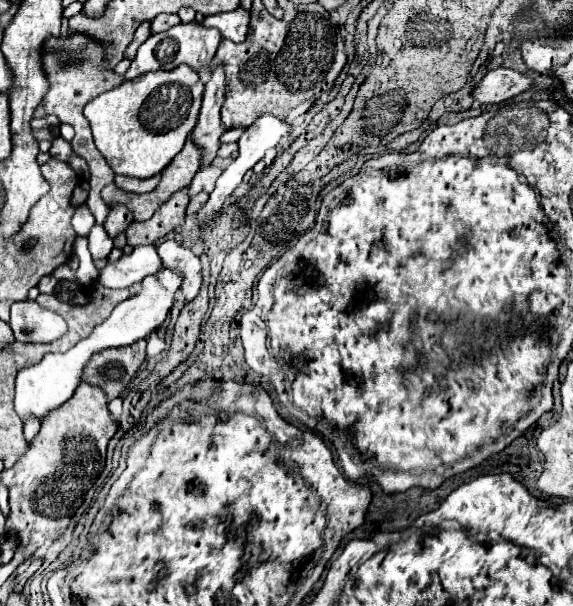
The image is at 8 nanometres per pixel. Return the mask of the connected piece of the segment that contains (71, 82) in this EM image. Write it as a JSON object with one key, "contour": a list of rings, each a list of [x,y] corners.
{"contour":[[[72,34],[72,36],[50,36],[48,42],[44,42],[40,54],[42,54],[42,68],[44,74],[50,82],[50,88],[46,92],[46,96],[42,98],[42,108],[46,114],[56,114],[60,122],[66,122],[70,126],[74,126],[76,136],[72,140],[74,150],[88,160],[90,164],[90,196],[86,200],[90,212],[96,218],[96,224],[104,224],[110,208],[104,204],[104,200],[100,198],[100,190],[110,184],[114,180],[114,172],[112,168],[106,164],[104,156],[100,152],[96,152],[96,146],[92,142],[92,132],[90,132],[90,124],[82,114],[82,108],[86,106],[86,102],[106,90],[112,90],[116,86],[120,86],[124,82],[124,76],[118,74],[114,68],[110,68],[110,60],[106,58],[106,50],[108,46],[100,40],[94,40],[86,34]]]}

